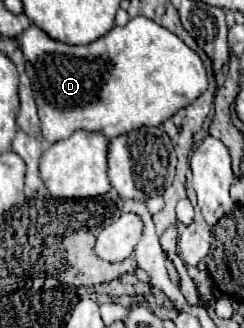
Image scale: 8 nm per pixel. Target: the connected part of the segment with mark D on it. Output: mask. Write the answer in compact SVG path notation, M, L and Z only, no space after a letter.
M146 16L132 18L124 28L114 26L106 36L86 46L56 42L32 24L22 32L22 38L18 36L18 44L34 86L46 144L68 138L80 128L116 138L142 126L160 126L208 88L202 58L176 34Z

